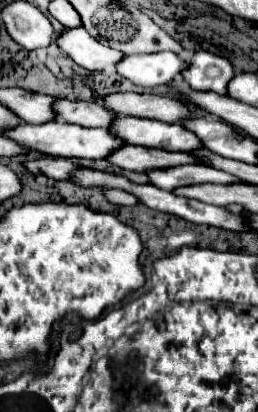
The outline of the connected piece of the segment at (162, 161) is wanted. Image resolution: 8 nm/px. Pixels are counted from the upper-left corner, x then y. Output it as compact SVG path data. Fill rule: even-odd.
M126 144L126 148L118 148L118 152L114 152L114 156L110 156L108 162L134 172L170 168L178 164L196 164L196 160L186 152L166 152L158 148L144 148L144 146L132 146L132 144Z

